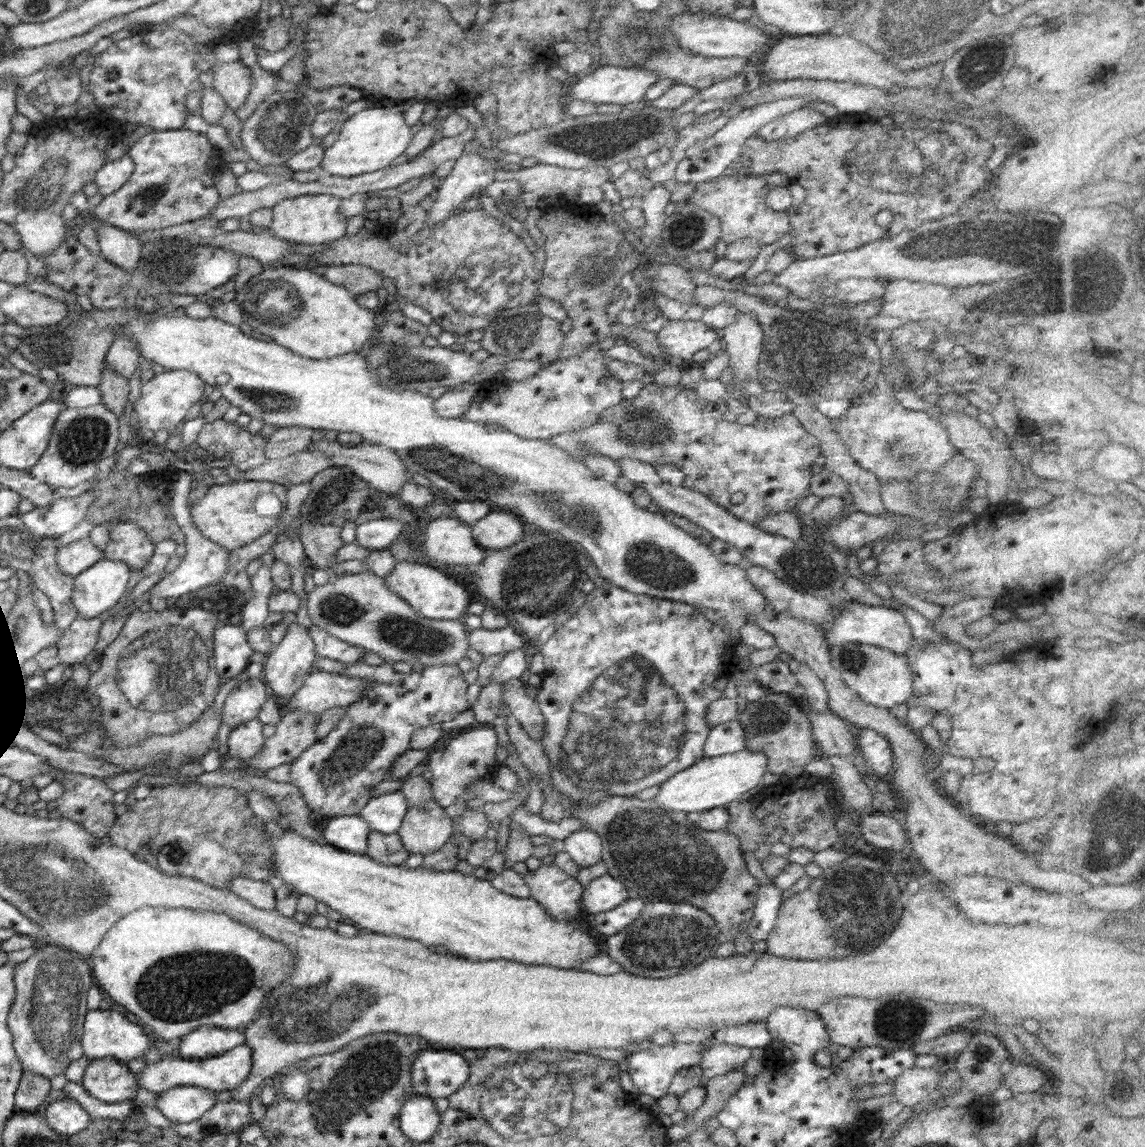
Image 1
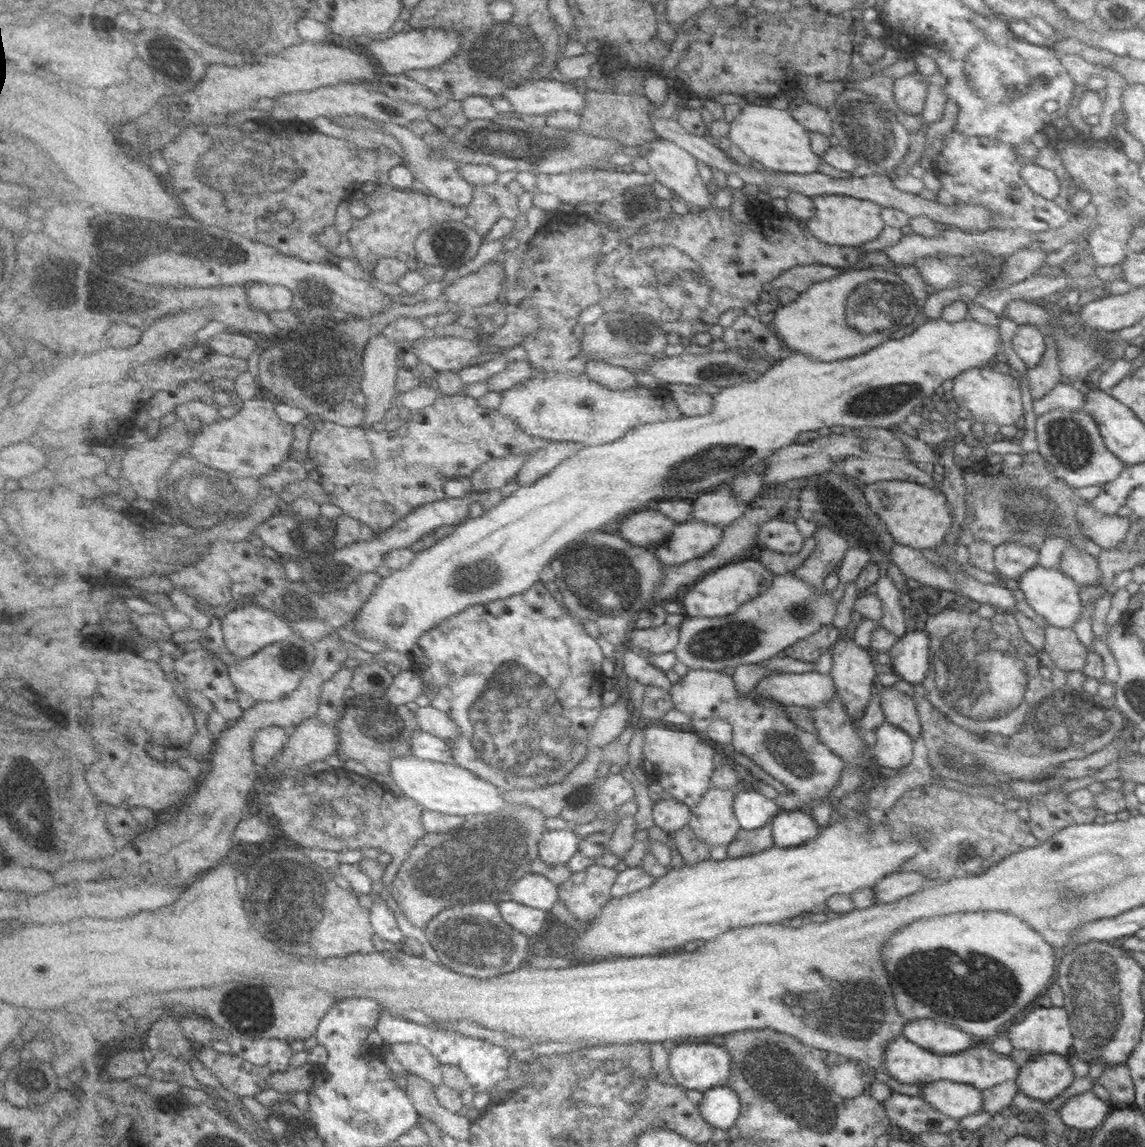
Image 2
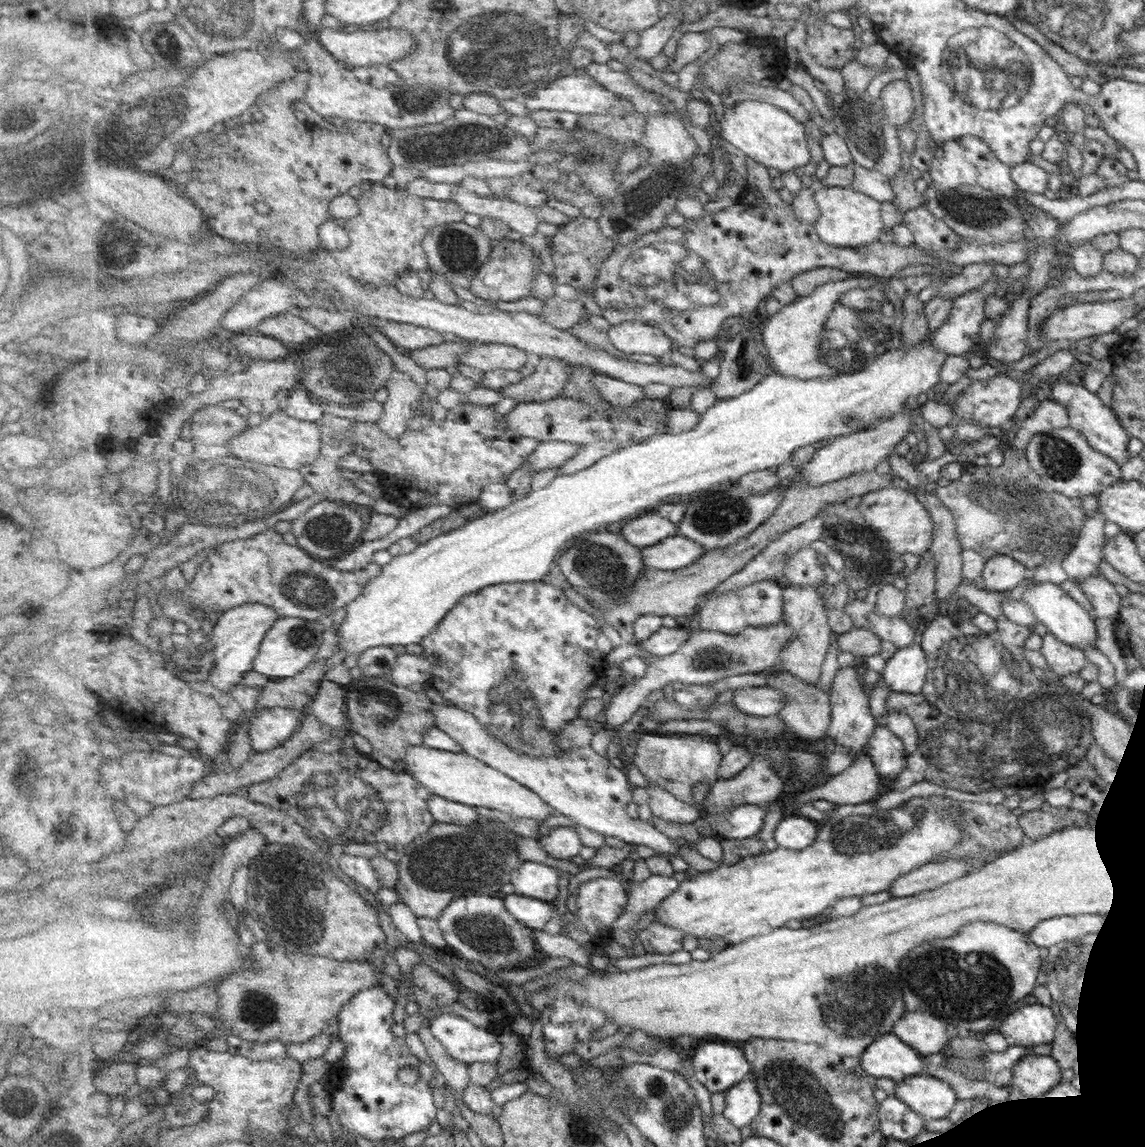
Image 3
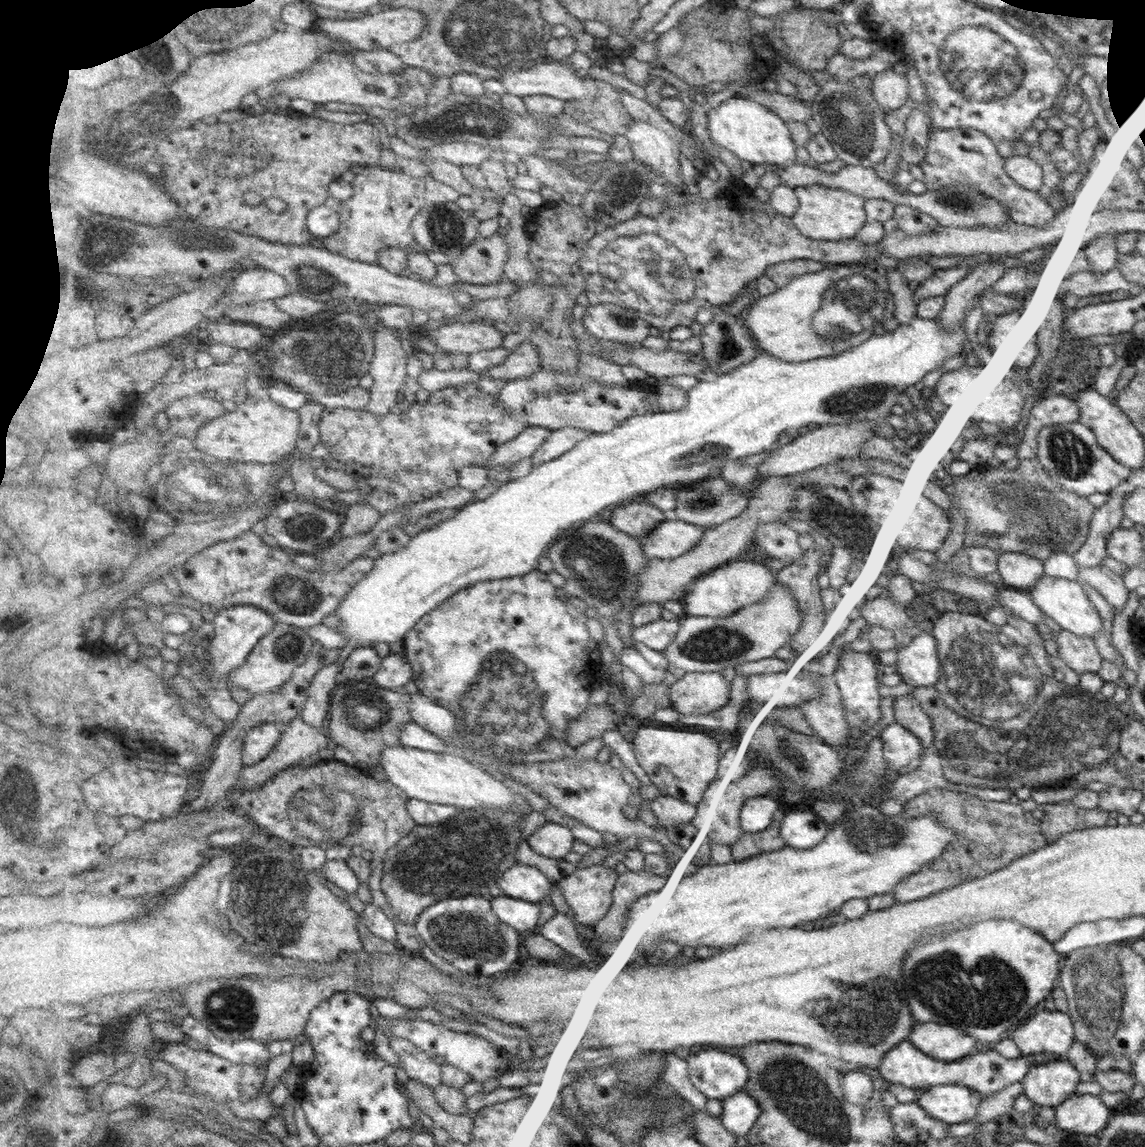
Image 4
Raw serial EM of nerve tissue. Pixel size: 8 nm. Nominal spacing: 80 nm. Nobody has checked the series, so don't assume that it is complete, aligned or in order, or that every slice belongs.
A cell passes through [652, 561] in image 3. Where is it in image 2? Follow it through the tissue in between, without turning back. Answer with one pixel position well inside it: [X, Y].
[693, 540]

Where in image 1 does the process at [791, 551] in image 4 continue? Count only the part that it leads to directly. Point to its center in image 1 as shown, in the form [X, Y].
[374, 535]

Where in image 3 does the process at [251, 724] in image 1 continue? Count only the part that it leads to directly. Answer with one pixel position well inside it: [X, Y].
[888, 754]

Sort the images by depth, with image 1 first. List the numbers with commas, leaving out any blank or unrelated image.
1, 2, 4, 3

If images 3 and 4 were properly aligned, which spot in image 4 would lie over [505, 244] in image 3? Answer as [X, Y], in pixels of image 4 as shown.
[492, 226]

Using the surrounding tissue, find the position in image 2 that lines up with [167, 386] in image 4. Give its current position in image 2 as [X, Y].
[175, 395]

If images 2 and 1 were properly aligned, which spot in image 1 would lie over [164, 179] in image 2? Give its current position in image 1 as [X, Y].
[986, 179]

